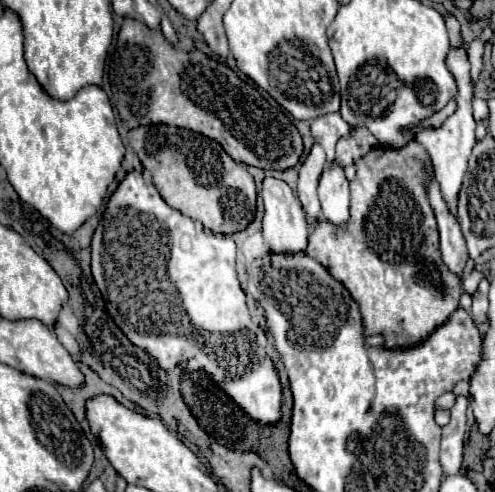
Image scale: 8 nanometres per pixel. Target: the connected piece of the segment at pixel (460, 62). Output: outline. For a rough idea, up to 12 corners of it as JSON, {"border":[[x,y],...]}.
{"border":[[465,45],[449,49],[457,109],[415,139],[427,149],[451,213],[475,139]]}

